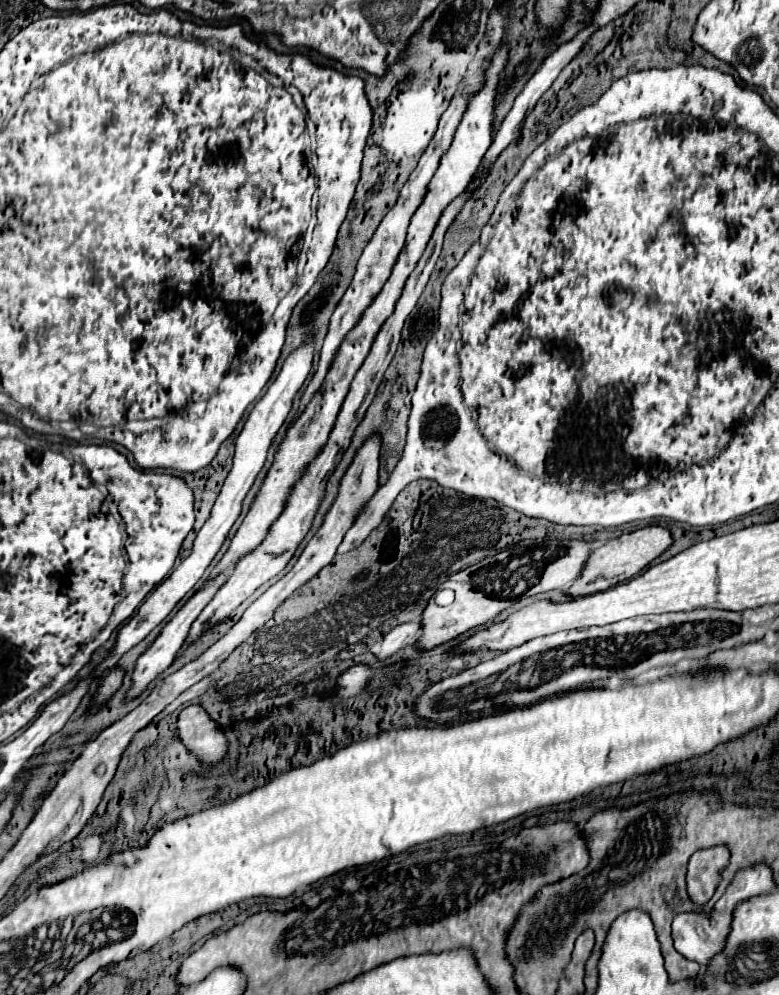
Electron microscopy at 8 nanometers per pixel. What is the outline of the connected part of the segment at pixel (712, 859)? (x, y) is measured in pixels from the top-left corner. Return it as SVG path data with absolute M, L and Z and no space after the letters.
M713 846L707 850L699 850L689 860L687 874L687 890L691 892L691 900L703 906L719 884L719 872L729 864L729 850L725 846Z

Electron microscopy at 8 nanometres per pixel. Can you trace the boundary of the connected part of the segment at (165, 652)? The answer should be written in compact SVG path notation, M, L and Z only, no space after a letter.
M233 568L229 570L229 572L223 572L223 574L219 574L219 576L215 576L215 580L211 580L211 582L207 582L207 586L203 586L201 590L197 590L189 600L187 600L187 604L169 620L169 624L161 630L161 634L157 636L157 640L151 644L151 648L137 660L137 668L135 668L135 672L133 672L133 688L129 690L129 698L135 698L137 694L141 694L145 688L147 688L147 684L149 682L153 682L155 678L157 678L157 674L159 672L163 672L171 662L173 662L173 658L175 658L175 654L179 652L179 648L183 646L183 640L187 638L187 634L189 634L189 628L191 628L191 624L195 622L195 618L201 614L201 610L209 604L209 600L215 596L215 592L227 582L227 578L231 576L231 572L233 572Z

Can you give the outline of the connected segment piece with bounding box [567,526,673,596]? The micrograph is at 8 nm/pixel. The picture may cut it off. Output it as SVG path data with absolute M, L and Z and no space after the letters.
M647 526L641 530L635 530L631 534L623 534L615 540L609 540L605 546L595 548L585 564L583 576L567 590L573 596L585 596L585 594L593 594L599 590L607 590L635 574L639 574L647 564L651 564L655 558L659 558L669 546L673 544L673 536L667 528L663 526Z

